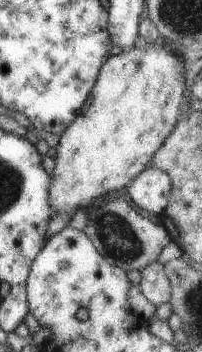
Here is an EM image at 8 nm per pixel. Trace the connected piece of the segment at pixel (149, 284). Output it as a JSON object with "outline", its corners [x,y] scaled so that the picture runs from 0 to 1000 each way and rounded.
{"outline":[[[772,739],[713,756],[693,770],[683,815],[698,835],[767,869],[827,861],[842,849],[842,801],[807,753]]]}

